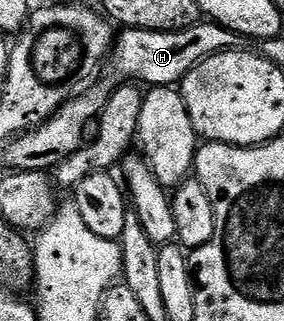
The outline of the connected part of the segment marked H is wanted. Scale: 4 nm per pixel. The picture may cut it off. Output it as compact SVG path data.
M199 22L184 30L153 32L143 28L122 28L108 57L108 68L119 72L122 78L150 88L168 88L181 85L182 79L200 62L221 52L243 47L243 37L229 32L223 24Z

